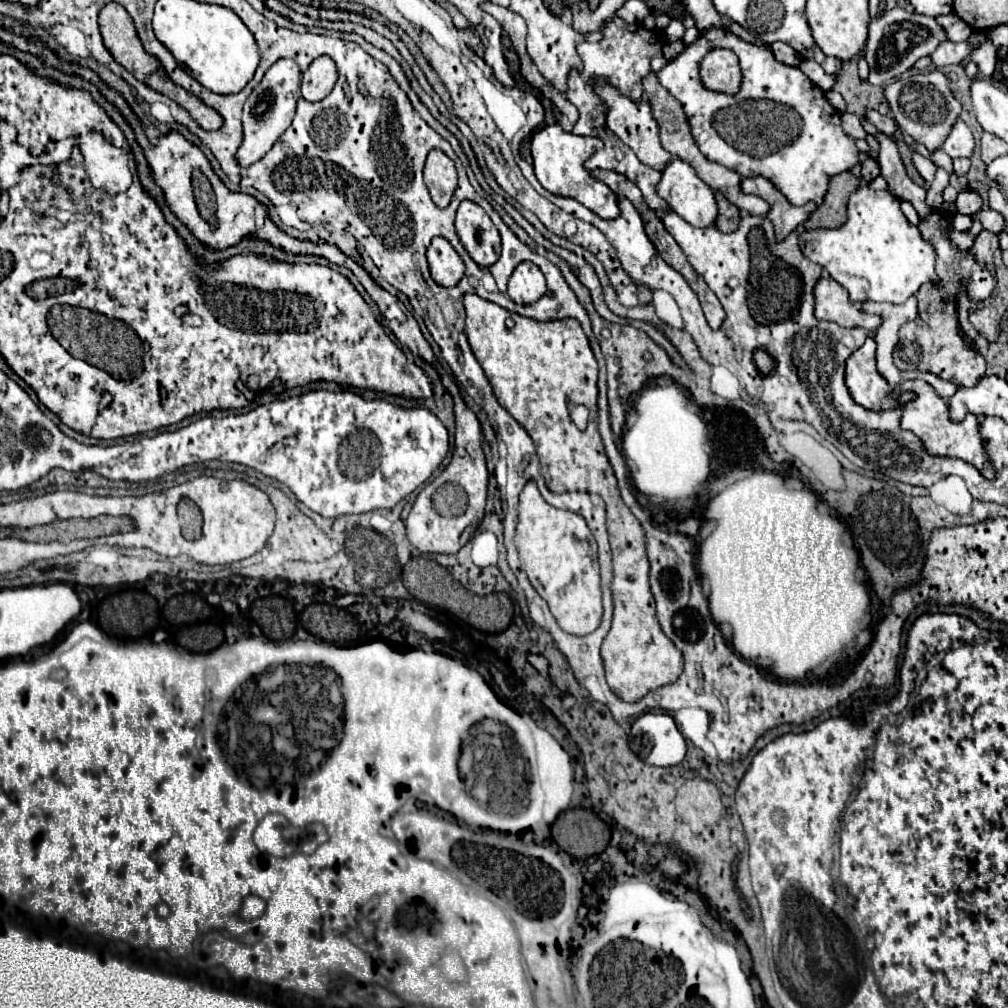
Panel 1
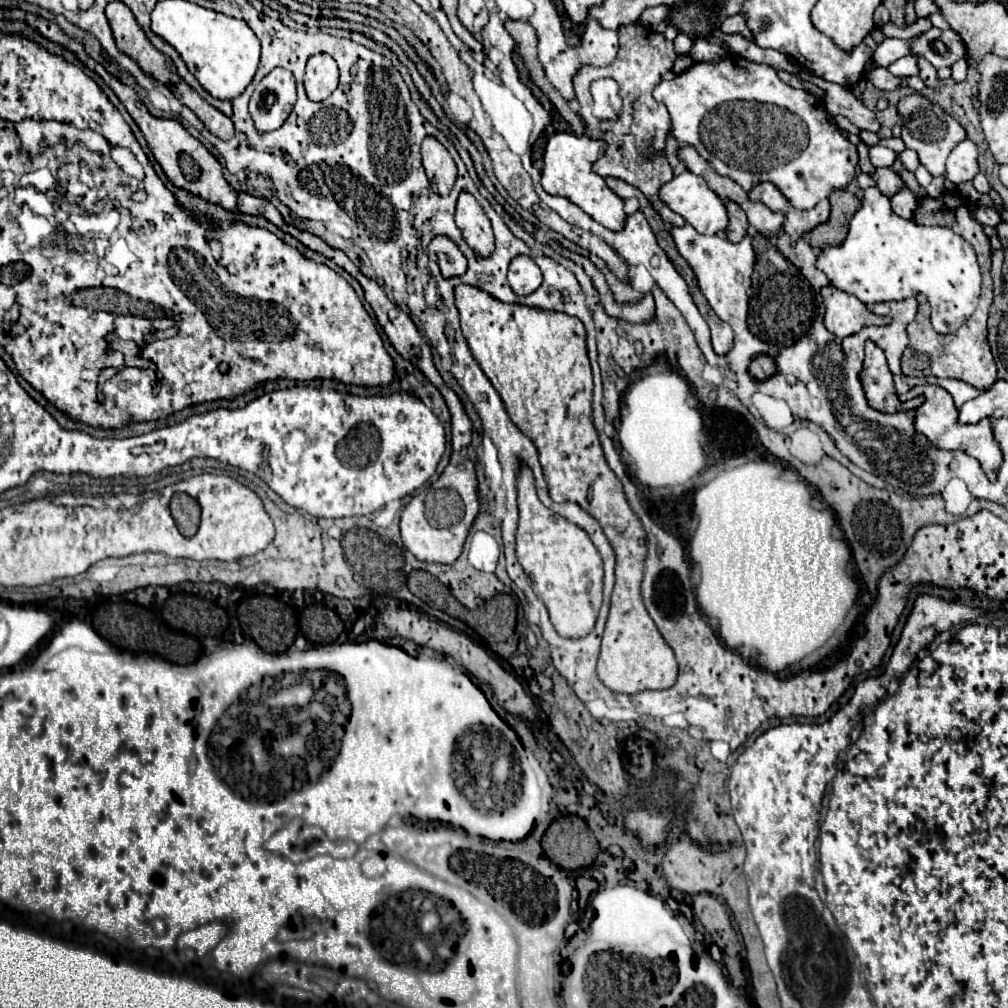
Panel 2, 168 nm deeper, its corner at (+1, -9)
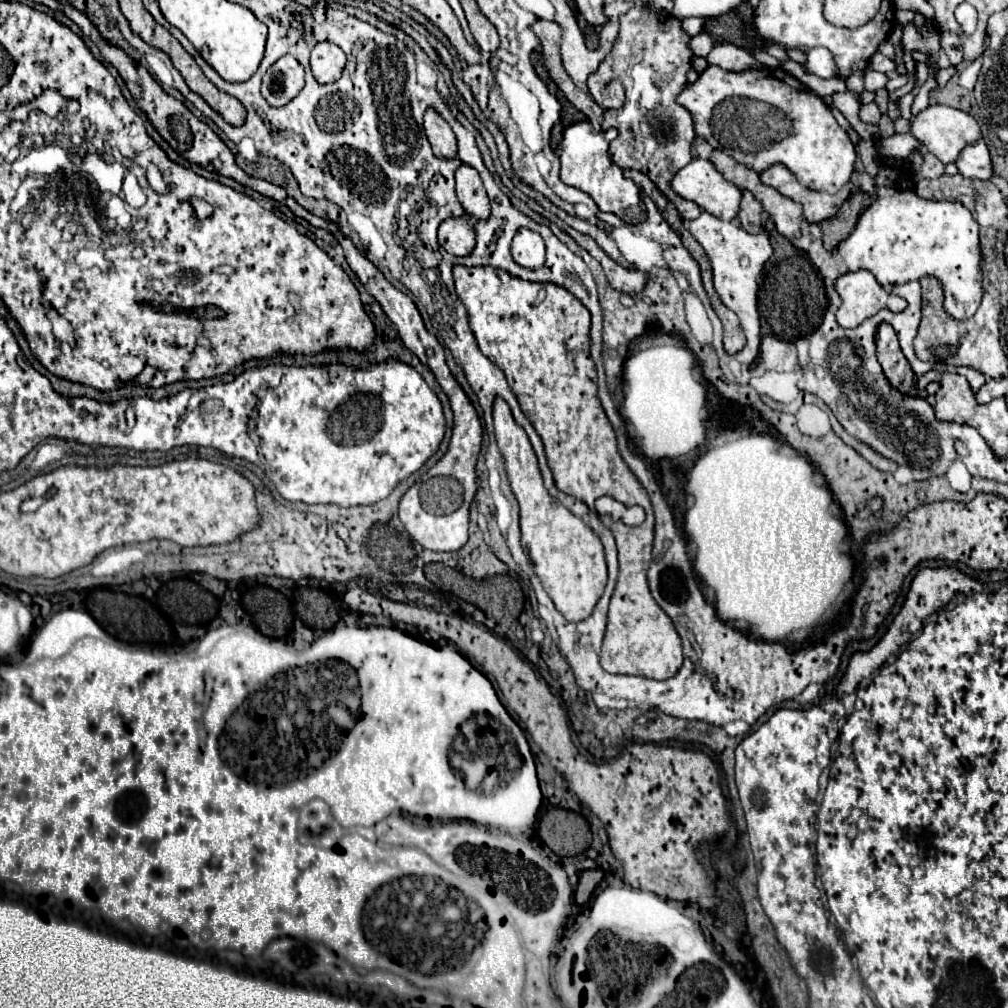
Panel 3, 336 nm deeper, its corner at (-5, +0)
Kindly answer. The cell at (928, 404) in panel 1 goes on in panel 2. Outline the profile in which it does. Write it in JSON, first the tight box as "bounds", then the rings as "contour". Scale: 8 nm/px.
{"bounds":[915,385,1003,481],"contour":[[[923,385],[923,395],[925,395],[925,403],[917,409],[917,417],[915,417],[915,429],[919,433],[923,433],[935,447],[941,449],[961,449],[965,453],[969,453],[971,457],[975,457],[983,471],[987,473],[987,477],[993,481],[997,477],[997,471],[1003,463],[1003,455],[1001,449],[993,437],[993,429],[991,429],[991,419],[981,419],[979,423],[961,423],[959,421],[959,411],[953,403],[953,397],[939,385]]]}

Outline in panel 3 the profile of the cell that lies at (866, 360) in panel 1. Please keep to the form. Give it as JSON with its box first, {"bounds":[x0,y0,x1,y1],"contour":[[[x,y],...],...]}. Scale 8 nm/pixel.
{"bounds":[875,324,917,396],"contour":[[[881,324],[877,328],[875,342],[877,342],[877,360],[883,368],[883,374],[889,380],[889,384],[895,390],[899,390],[901,394],[915,396],[917,394],[915,374],[899,348],[899,340],[895,336],[895,330],[889,324]]]}

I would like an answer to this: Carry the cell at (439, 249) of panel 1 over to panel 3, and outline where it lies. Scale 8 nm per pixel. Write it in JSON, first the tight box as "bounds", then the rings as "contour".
{"bounds":[437,218,475,256],"contour":[[[449,218],[441,222],[437,238],[439,246],[453,256],[469,256],[475,248],[475,234],[471,230],[471,220],[465,218]]]}

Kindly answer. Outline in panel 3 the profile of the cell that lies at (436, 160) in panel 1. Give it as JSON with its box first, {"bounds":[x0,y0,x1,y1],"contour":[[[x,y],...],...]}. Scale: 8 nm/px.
{"bounds":[425,110,457,160],"contour":[[[427,110],[425,114],[425,134],[429,138],[429,144],[433,148],[433,154],[443,160],[453,160],[457,158],[457,140],[453,130],[447,126],[435,110]]]}

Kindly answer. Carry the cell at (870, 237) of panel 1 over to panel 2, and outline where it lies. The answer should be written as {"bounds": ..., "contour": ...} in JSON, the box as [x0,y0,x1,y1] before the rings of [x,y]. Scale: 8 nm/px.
{"bounds":[817,187,981,335],"contour":[[[869,187],[865,191],[863,207],[849,221],[849,235],[845,243],[823,249],[817,259],[817,267],[829,277],[831,285],[855,295],[865,305],[901,301],[907,297],[917,297],[917,293],[927,295],[931,311],[937,311],[937,333],[943,335],[957,331],[973,315],[981,291],[981,271],[975,249],[961,235],[949,231],[949,227],[917,225],[915,221],[895,215],[889,205],[889,197],[885,197],[877,187]]]}

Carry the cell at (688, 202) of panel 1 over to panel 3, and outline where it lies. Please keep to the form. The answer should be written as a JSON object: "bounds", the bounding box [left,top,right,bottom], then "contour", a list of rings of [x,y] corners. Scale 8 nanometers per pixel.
{"bounds":[671,158,741,220],"contour":[[[693,158],[685,168],[681,168],[675,178],[671,180],[671,188],[685,200],[691,200],[695,202],[701,210],[713,214],[715,218],[719,220],[733,220],[739,212],[739,202],[741,202],[741,190],[727,182],[715,168],[709,160],[703,160],[703,158]]]}

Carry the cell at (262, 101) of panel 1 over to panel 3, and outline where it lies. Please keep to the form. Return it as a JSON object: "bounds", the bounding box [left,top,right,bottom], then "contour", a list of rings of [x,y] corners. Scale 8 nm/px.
{"bounds":[261,56,305,108],"contour":[[[281,56],[265,72],[261,94],[271,106],[281,108],[287,102],[291,102],[303,90],[303,86],[305,86],[303,66],[293,56]]]}

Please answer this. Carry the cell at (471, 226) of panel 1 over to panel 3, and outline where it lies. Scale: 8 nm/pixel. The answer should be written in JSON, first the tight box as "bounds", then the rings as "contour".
{"bounds":[455,166,491,220],"contour":[[[459,166],[459,170],[455,172],[455,180],[457,180],[457,198],[465,208],[465,212],[475,220],[487,220],[491,216],[491,206],[483,182],[479,178],[479,172],[473,170],[471,166]]]}

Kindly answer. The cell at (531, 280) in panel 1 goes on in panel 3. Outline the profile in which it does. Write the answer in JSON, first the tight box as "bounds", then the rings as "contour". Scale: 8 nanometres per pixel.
{"bounds":[511,230,545,270],"contour":[[[519,230],[511,244],[513,260],[529,270],[539,270],[545,264],[545,242],[533,230]]]}

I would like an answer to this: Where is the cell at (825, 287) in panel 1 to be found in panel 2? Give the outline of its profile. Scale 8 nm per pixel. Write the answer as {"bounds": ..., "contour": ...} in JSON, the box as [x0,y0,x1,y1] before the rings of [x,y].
{"bounds":[821,285,891,339],"contour":[[[833,285],[823,287],[821,295],[823,295],[825,307],[827,307],[825,327],[841,339],[855,335],[859,329],[863,329],[867,325],[887,325],[891,321],[889,317],[875,315],[855,295],[845,293]]]}

